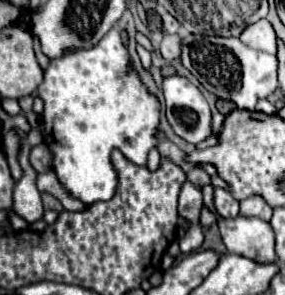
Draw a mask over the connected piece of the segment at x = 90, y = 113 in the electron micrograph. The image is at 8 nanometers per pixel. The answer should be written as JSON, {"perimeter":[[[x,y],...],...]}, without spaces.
{"perimeter":[[[111,29],[111,33],[107,33],[107,37],[103,37],[103,41],[95,49],[87,49],[83,53],[67,53],[67,57],[61,57],[59,61],[51,61],[49,69],[45,71],[45,79],[37,91],[45,103],[41,121],[43,139],[53,153],[51,169],[55,171],[63,189],[87,207],[115,197],[119,177],[111,163],[113,149],[119,149],[131,163],[143,167],[147,165],[149,151],[159,143],[157,131],[161,121],[161,103],[147,89],[141,75],[133,69],[131,55],[123,45],[117,29]]]}

